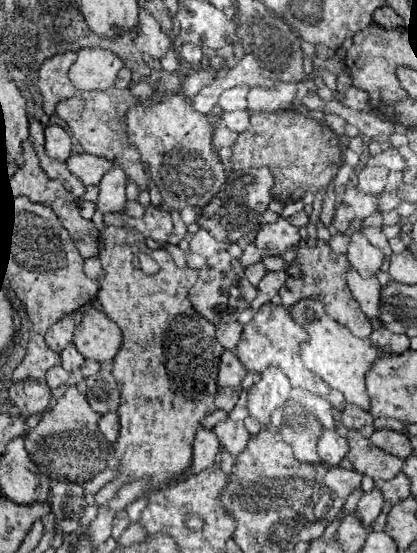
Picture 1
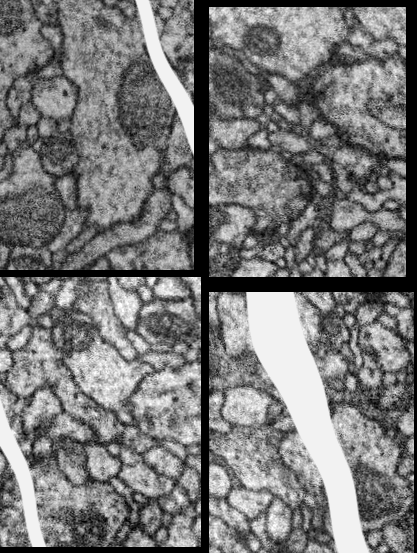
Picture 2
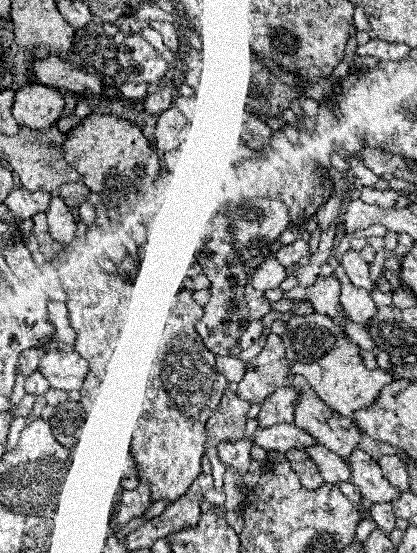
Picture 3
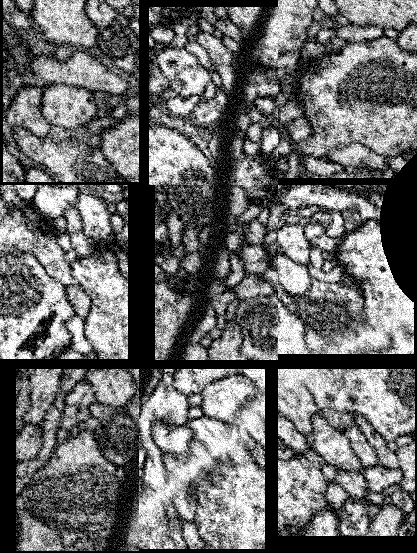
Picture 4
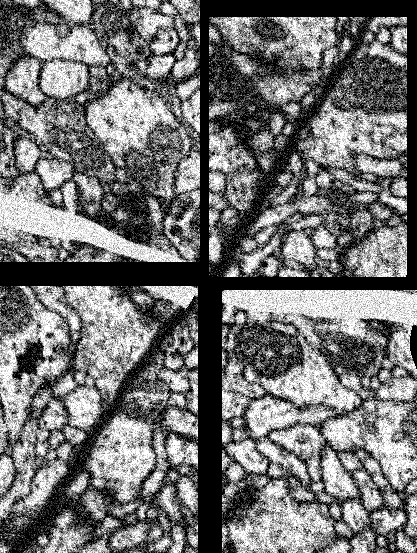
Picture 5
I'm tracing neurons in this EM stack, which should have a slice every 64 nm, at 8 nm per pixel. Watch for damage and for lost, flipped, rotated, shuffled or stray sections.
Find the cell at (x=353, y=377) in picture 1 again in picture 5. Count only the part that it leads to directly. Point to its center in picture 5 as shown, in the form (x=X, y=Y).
(x=278, y=358)

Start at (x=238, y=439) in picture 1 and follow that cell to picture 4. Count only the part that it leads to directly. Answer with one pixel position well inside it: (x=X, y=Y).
(x=173, y=440)

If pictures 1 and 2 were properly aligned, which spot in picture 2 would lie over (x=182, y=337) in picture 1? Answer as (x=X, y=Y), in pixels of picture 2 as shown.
(x=137, y=94)

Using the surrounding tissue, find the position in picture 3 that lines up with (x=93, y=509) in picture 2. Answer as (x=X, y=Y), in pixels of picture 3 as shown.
(x=324, y=517)

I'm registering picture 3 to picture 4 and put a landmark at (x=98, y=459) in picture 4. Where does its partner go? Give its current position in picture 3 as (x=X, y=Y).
(x=53, y=443)

